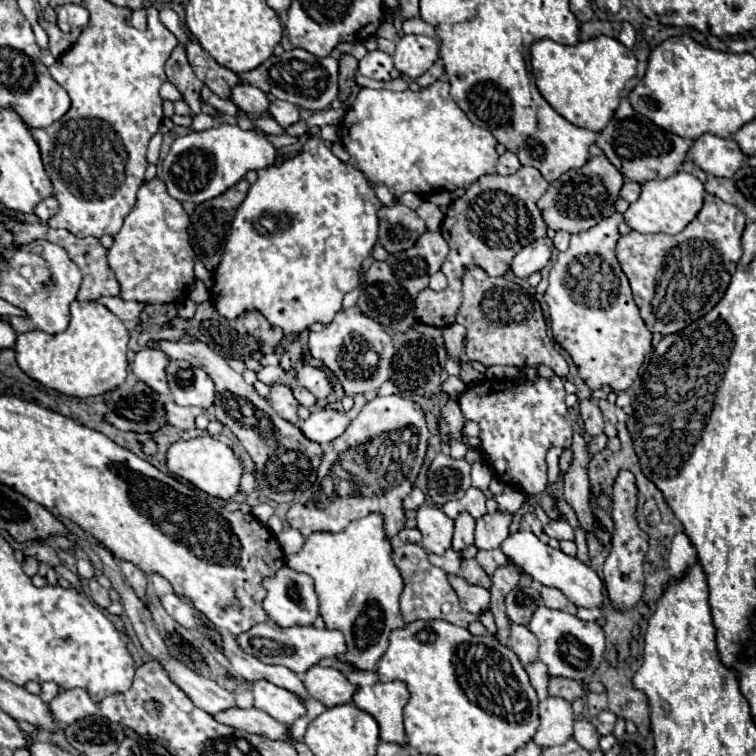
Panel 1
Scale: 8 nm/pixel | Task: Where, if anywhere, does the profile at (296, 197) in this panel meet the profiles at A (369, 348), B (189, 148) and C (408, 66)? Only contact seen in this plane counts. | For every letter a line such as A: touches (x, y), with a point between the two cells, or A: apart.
A: touches (333, 319)
B: touches (265, 168)
C: apart

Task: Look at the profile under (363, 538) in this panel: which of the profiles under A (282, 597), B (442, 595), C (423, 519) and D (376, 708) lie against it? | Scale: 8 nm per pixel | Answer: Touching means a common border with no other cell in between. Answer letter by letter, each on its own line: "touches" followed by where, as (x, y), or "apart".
A: touches (312, 583)
B: touches (403, 583)
C: apart
D: touches (359, 670)

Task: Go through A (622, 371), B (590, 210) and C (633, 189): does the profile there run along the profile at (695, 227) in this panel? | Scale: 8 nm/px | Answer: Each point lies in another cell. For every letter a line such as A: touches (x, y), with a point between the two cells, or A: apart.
A: touches (631, 289)
B: apart
C: apart

